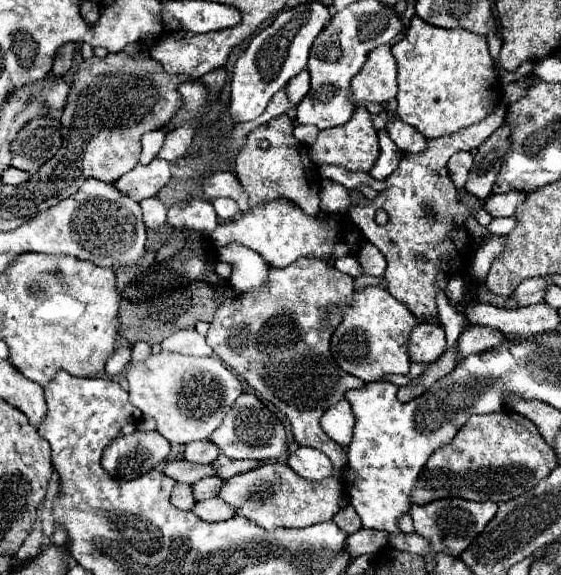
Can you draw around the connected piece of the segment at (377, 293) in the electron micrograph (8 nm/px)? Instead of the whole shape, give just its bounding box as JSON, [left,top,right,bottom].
[331,286,417,382]

